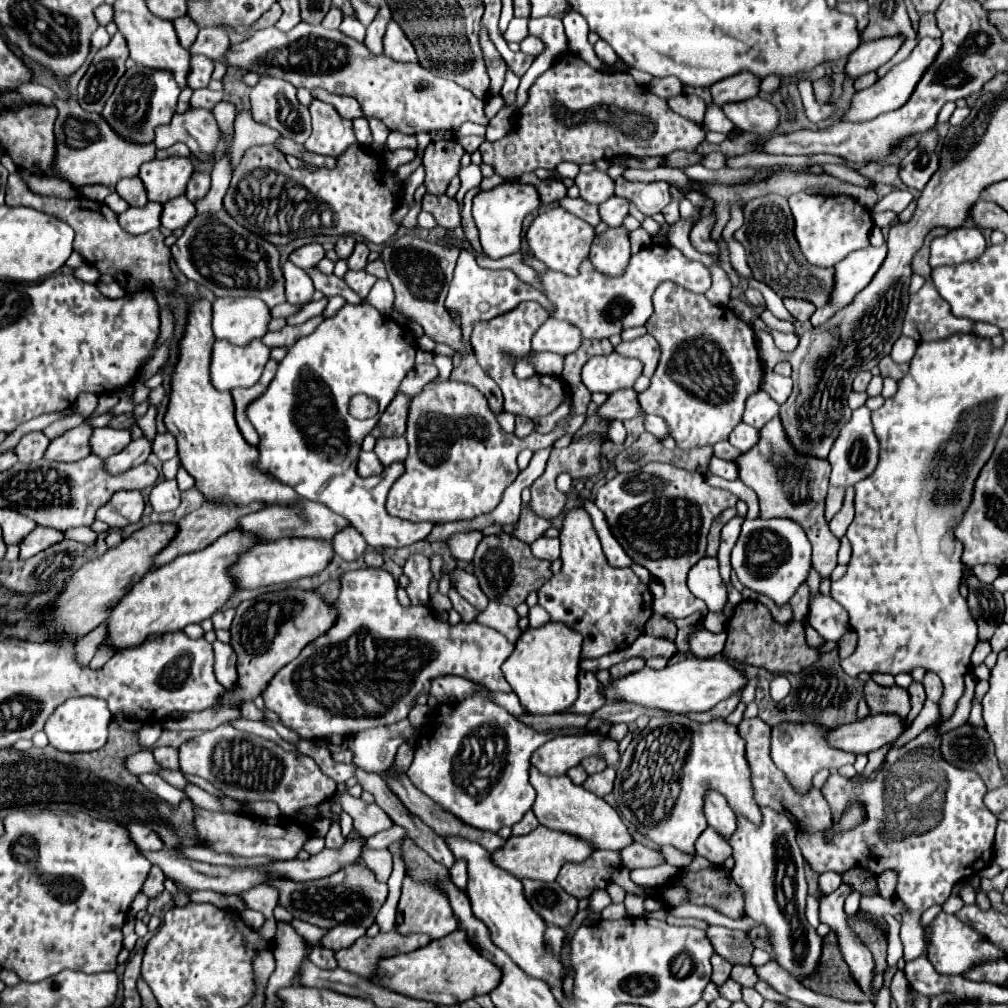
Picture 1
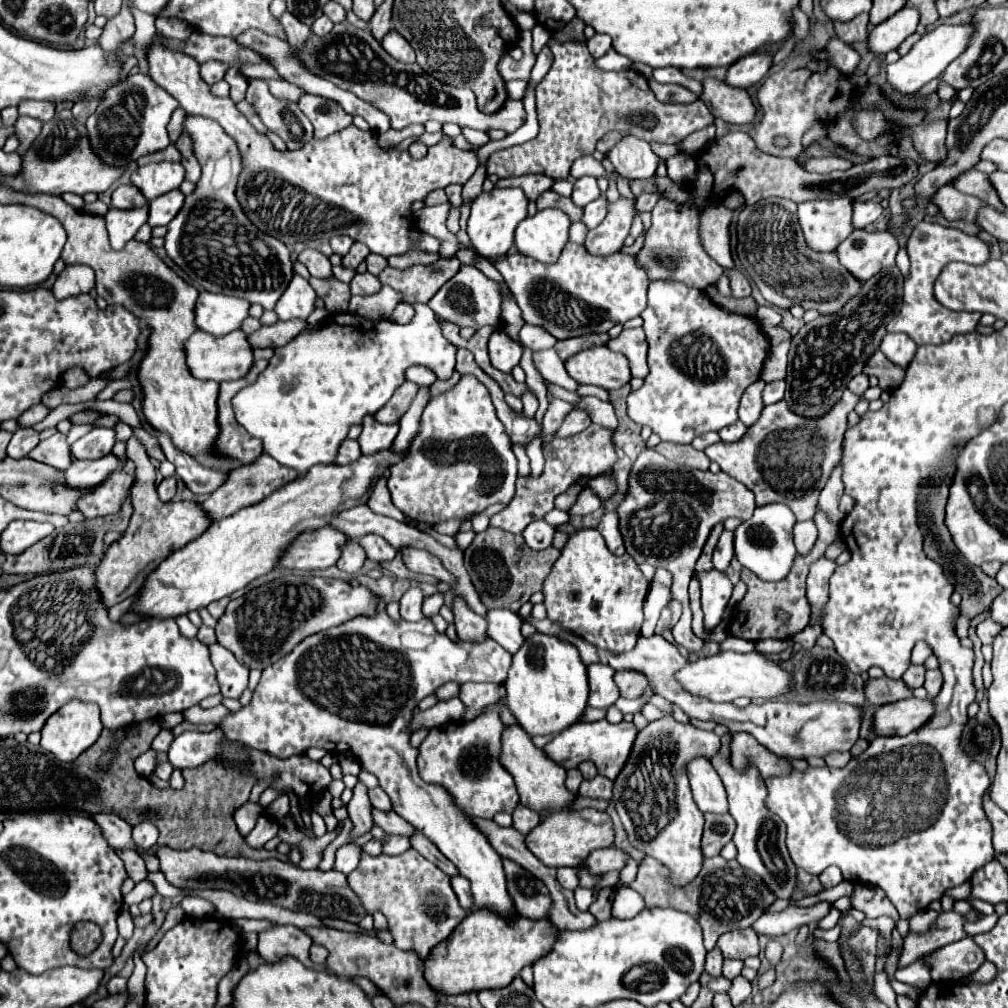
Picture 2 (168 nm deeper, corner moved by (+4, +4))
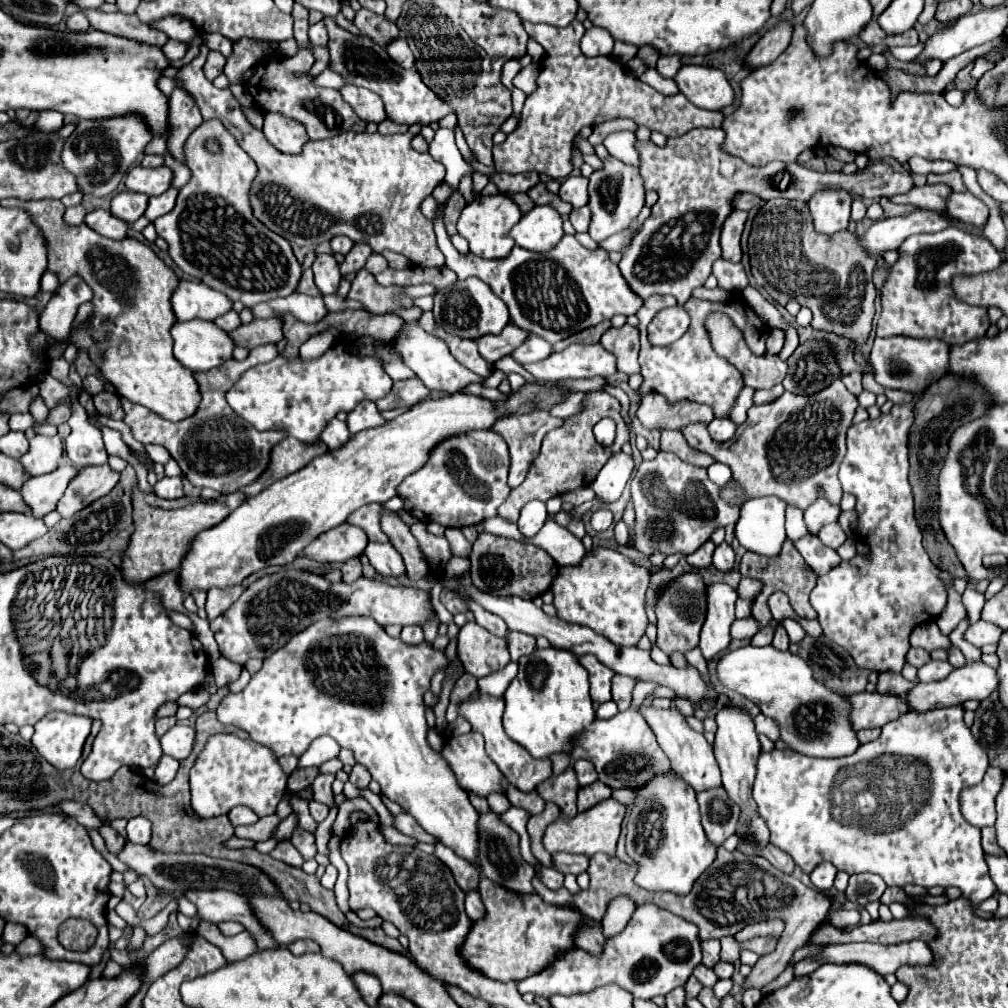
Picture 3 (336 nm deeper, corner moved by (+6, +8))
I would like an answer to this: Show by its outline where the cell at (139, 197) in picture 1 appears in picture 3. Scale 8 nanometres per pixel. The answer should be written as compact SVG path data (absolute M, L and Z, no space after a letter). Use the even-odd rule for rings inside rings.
M121 192L111 200L111 214L125 220L127 224L133 224L137 218L143 216L147 208L147 196L135 194L135 192Z

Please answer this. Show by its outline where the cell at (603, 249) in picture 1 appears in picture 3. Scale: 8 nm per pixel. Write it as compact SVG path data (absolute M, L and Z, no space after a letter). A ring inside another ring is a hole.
M607 156L603 160L603 168L595 170L589 176L589 202L591 208L591 224L589 224L589 236L595 242L605 240L607 236L621 232L633 224L641 208L645 206L645 186L639 174L639 168L633 168L629 164L621 164L621 160Z

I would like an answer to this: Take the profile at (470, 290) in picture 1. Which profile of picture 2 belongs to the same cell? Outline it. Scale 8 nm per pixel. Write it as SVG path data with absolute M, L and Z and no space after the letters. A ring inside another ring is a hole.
M461 266L459 272L433 296L429 308L437 316L443 316L457 326L471 326L473 330L477 330L481 326L493 326L501 322L501 302L503 302L503 292L499 282L489 280L475 266Z

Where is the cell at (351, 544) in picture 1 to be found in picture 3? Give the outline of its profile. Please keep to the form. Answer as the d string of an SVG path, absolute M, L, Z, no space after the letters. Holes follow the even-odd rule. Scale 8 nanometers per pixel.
M359 558L347 560L347 562L341 566L341 574L343 574L343 582L345 582L345 584L355 582L355 580L361 576L361 562L359 562Z

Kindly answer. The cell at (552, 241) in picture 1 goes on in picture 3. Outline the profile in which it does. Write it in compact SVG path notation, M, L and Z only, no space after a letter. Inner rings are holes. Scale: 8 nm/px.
M535 206L513 226L511 238L525 250L549 252L563 238L561 224L561 216L551 206Z

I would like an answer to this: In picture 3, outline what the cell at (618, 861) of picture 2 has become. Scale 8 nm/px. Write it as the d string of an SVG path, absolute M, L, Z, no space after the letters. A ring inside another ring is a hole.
M553 854L553 868L559 868L563 874L581 874L589 866L589 856L583 854Z

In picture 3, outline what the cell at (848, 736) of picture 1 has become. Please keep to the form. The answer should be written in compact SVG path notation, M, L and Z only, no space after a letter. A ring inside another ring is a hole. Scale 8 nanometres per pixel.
M969 662L957 670L953 670L945 680L939 682L929 682L929 684L917 684L913 692L907 694L907 700L915 712L927 712L943 706L957 706L963 704L965 700L985 700L997 690L997 670L987 666L985 662Z

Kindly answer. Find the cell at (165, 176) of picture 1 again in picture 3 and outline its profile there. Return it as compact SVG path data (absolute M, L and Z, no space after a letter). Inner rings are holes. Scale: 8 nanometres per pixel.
M133 166L127 174L125 186L131 192L141 192L147 196L159 196L171 186L173 172L167 166L161 168L143 168L143 166Z

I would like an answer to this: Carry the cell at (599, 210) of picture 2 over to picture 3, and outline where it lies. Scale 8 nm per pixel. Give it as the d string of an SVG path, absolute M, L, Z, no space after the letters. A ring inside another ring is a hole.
M577 208L577 210L571 210L569 214L569 222L573 224L573 228L577 232L587 232L587 226L589 226L589 220L591 220L591 212L589 208Z

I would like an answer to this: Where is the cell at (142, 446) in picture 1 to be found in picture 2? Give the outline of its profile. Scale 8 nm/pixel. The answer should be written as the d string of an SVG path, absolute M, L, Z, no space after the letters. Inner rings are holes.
M107 454L99 460L75 460L71 468L63 472L65 484L67 488L93 488L107 480L107 476L117 468L123 468L123 462L115 454Z

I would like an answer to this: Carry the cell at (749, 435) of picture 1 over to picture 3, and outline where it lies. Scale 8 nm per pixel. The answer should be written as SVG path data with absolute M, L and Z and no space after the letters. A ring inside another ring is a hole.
M713 418L713 422L707 428L709 428L709 434L713 436L713 440L717 440L717 442L729 440L737 430L737 426L727 418Z

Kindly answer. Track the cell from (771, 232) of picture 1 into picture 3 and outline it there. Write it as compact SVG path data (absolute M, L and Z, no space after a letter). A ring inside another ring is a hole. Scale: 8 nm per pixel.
M769 200L761 206L759 214L753 220L751 236L749 236L749 256L751 256L751 274L759 286L767 290L767 294L785 306L789 300L797 300L801 306L807 306L813 312L811 326L815 330L833 332L837 336L849 338L857 346L861 346L873 324L875 314L875 286L873 286L873 270L875 260L865 256L865 248L857 244L857 236L849 230L837 232L833 236L821 236L813 228L813 218L809 216L807 202L801 200Z

